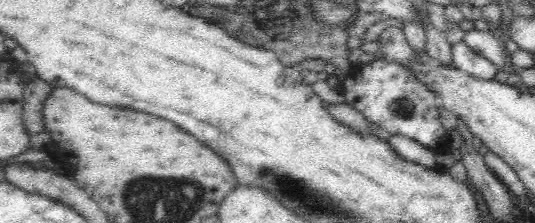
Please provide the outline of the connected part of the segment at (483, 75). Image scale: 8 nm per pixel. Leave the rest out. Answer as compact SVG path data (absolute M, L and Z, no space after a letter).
M462 39L452 44L451 50L452 60L454 60L454 67L456 69L465 71L476 79L490 81L490 79L501 78L498 66L476 53Z

